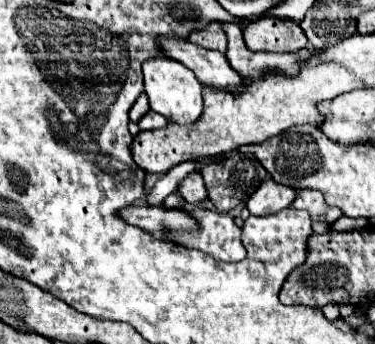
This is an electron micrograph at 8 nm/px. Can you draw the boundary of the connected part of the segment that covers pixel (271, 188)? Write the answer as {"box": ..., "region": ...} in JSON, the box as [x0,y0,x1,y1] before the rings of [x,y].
{"box":[247,179,295,215],"region":[[[265,179],[257,191],[247,199],[247,209],[251,215],[273,215],[285,207],[289,207],[295,199],[295,189],[283,187],[273,179]]]}

